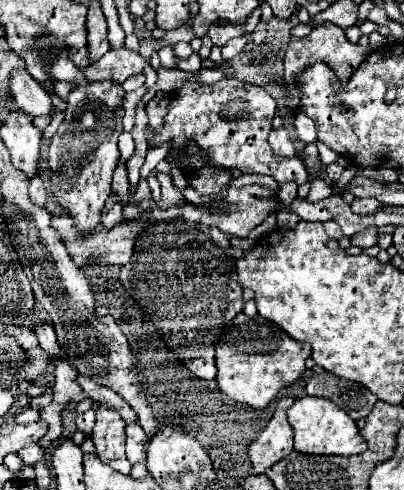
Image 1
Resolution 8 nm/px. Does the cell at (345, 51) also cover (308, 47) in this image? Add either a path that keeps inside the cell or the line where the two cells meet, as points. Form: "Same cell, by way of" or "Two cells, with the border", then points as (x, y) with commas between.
Same cell, by way of (327, 49)

